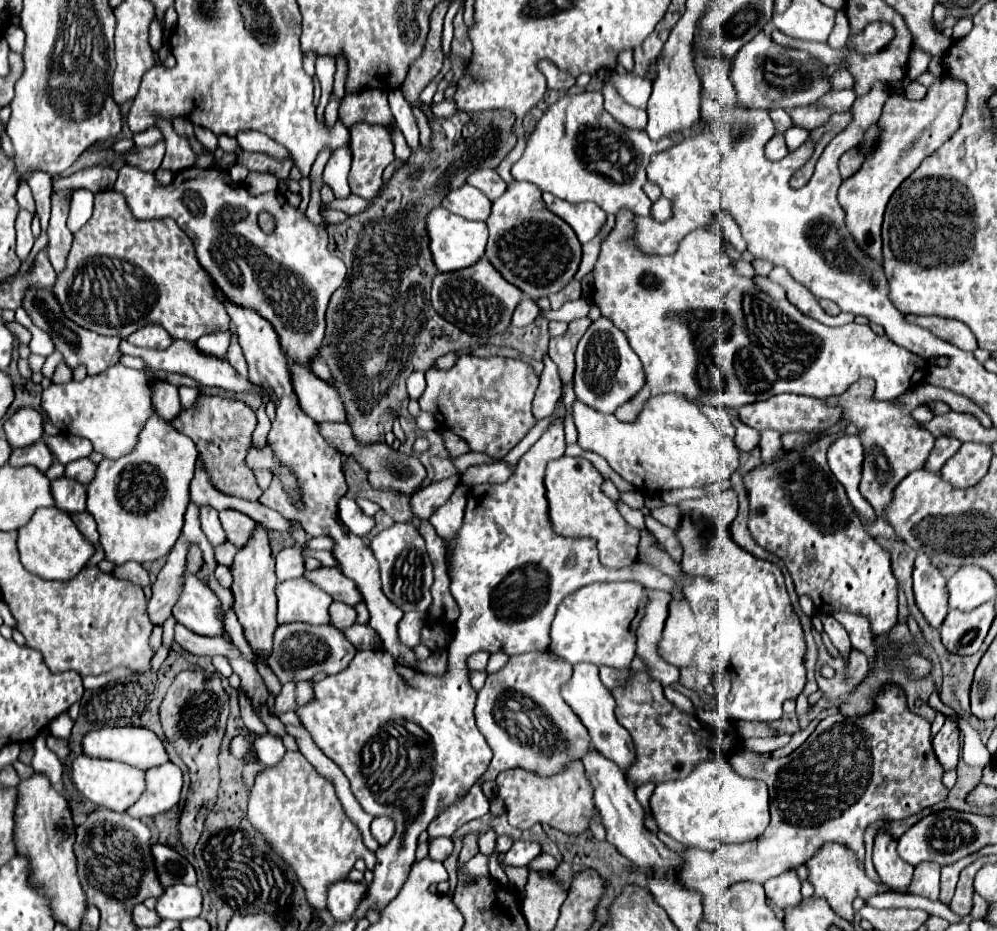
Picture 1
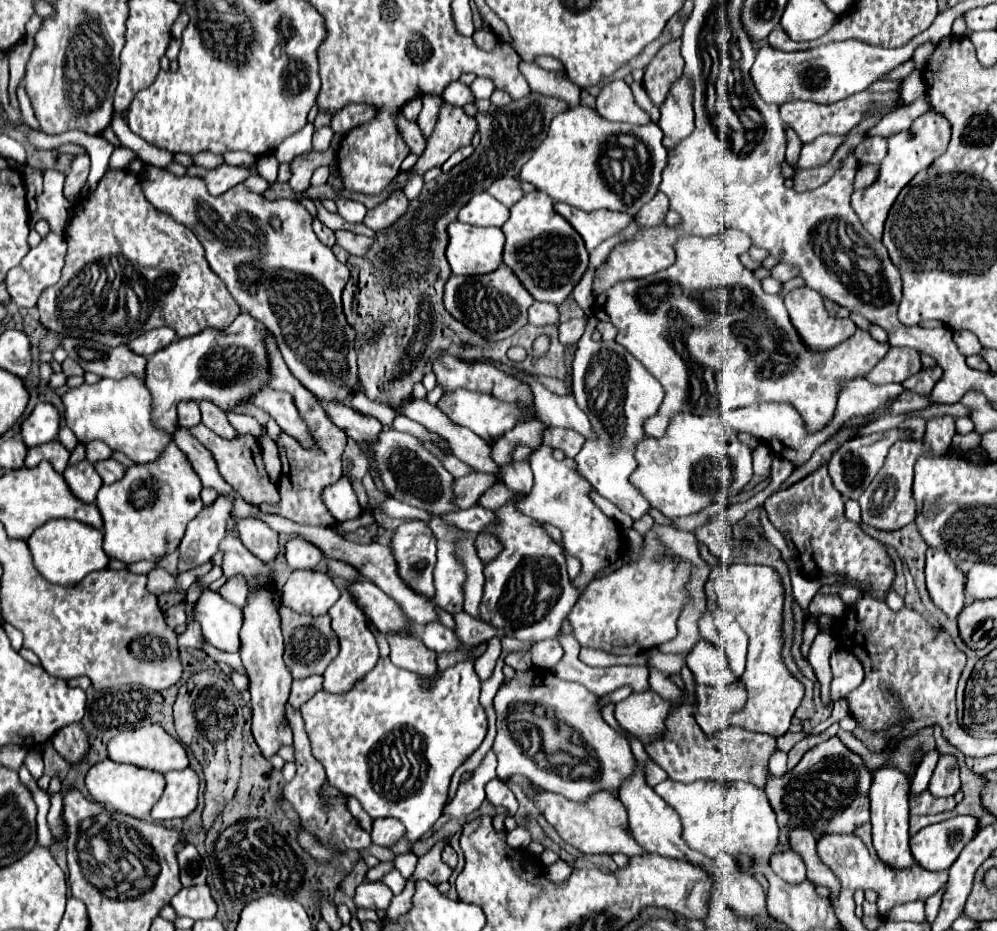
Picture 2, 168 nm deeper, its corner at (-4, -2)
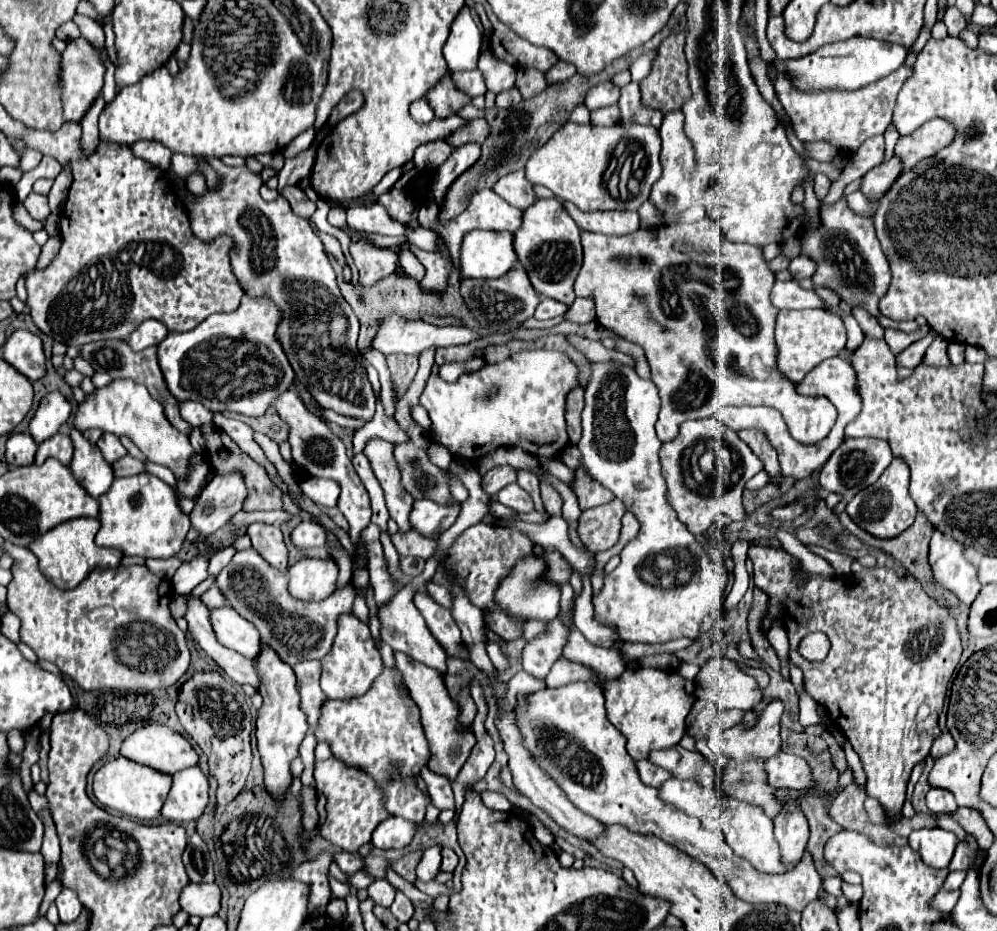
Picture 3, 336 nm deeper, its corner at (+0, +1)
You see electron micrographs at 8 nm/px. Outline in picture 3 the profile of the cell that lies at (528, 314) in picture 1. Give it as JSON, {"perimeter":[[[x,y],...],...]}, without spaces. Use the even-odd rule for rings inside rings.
{"perimeter":[[[541,299],[541,303],[537,305],[537,309],[535,309],[535,319],[553,319],[553,317],[557,317],[557,315],[561,315],[561,313],[565,313],[567,311],[567,305],[565,303],[557,303],[555,299]]]}

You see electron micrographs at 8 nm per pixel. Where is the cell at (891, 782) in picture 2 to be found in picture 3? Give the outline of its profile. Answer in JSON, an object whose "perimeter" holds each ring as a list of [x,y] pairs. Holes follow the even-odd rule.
{"perimeter":[[[751,545],[747,557],[753,561],[755,585],[771,597],[769,619],[765,629],[771,627],[771,619],[781,617],[785,621],[791,645],[791,661],[803,671],[803,681],[807,693],[827,707],[829,719],[839,727],[855,753],[861,757],[863,771],[867,775],[867,795],[877,799],[891,821],[901,815],[905,803],[907,781],[911,769],[929,755],[929,749],[937,737],[941,737],[939,715],[945,705],[947,683],[961,657],[961,639],[955,627],[955,619],[937,601],[929,599],[921,589],[919,581],[913,577],[897,577],[893,569],[865,569],[861,573],[851,573],[847,577],[825,579],[821,575],[809,573],[809,583],[799,589],[793,583],[793,571],[799,561],[783,549]],[[821,631],[829,637],[831,649],[823,661],[807,661],[799,653],[799,643],[807,633]]]}

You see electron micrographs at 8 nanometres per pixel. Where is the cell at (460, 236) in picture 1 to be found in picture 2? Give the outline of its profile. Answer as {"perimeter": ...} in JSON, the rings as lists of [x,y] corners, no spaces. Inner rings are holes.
{"perimeter":[[[459,220],[449,224],[447,260],[453,274],[479,276],[503,264],[505,234],[501,228],[477,228]]]}

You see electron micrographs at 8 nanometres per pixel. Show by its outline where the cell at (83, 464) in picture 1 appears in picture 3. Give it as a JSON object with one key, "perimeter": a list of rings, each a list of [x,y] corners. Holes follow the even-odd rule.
{"perimeter":[[[125,455],[125,457],[121,457],[119,461],[111,463],[111,467],[113,467],[113,475],[115,475],[115,477],[129,477],[129,475],[135,475],[135,473],[141,473],[141,471],[145,471],[145,465],[143,465],[143,461],[139,461],[139,459],[133,459],[131,455]]]}

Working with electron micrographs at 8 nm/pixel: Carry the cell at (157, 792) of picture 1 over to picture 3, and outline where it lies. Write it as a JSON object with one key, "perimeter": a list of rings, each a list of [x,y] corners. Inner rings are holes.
{"perimeter":[[[187,767],[173,775],[173,787],[161,815],[169,821],[197,821],[209,799],[209,783],[199,767]]]}

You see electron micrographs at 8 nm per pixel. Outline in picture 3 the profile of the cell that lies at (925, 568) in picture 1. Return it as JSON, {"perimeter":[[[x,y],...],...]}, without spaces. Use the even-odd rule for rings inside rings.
{"perimeter":[[[933,533],[929,543],[929,565],[935,581],[953,593],[963,605],[971,605],[981,589],[977,581],[977,569],[965,559],[963,545]]]}

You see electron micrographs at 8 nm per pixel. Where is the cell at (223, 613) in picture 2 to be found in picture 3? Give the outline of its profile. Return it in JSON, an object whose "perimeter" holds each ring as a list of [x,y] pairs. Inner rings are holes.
{"perimeter":[[[233,607],[211,609],[211,625],[223,647],[235,649],[249,659],[257,657],[261,637],[253,623],[245,621]]]}

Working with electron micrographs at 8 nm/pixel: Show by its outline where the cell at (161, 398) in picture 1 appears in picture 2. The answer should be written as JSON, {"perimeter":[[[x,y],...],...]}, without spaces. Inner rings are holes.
{"perimeter":[[[181,402],[177,406],[177,414],[179,414],[179,426],[193,428],[193,426],[197,426],[201,422],[199,402]]]}

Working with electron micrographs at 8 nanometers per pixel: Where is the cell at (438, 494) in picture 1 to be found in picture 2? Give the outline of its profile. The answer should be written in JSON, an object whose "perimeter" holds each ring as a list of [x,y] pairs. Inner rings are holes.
{"perimeter":[[[471,472],[469,476],[457,478],[453,484],[453,492],[459,508],[475,506],[477,500],[495,484],[497,484],[497,476],[485,472]]]}

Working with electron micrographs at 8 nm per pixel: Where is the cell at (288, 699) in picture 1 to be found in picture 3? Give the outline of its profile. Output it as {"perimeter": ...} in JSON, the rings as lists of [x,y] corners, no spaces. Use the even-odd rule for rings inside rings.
{"perimeter":[[[303,661],[293,667],[297,675],[297,691],[301,695],[301,711],[307,715],[307,721],[311,725],[317,723],[321,701],[327,697],[323,695],[319,687],[319,675],[321,675],[321,663],[319,661]]]}

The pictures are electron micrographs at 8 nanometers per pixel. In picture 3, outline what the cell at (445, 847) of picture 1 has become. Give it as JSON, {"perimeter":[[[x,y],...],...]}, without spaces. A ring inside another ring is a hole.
{"perimeter":[[[445,847],[445,849],[441,851],[441,855],[443,855],[441,871],[453,871],[453,869],[455,869],[455,865],[457,865],[457,855],[455,855],[455,851],[453,851],[453,849],[449,849],[449,847]]]}

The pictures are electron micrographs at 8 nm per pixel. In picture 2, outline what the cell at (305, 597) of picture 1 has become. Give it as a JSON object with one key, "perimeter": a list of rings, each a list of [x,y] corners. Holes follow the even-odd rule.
{"perimeter":[[[293,570],[281,592],[283,592],[285,606],[289,606],[295,612],[311,614],[311,616],[327,614],[327,608],[331,608],[339,598],[337,586],[333,584],[331,576],[327,572],[323,572],[323,570]]]}

